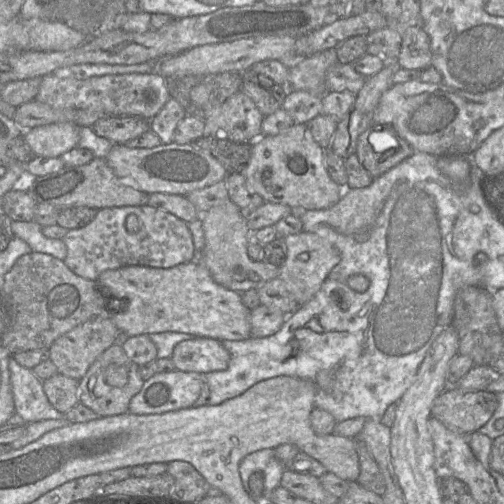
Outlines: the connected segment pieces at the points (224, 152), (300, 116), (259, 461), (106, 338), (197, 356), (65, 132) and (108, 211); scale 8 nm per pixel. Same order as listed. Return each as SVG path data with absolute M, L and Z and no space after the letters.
M203 135L193 143L213 155L229 173L241 172L249 163L252 143L236 143L224 138Z
M290 91L282 108L293 118L295 124L307 124L322 112L322 97L307 91Z
M267 448L247 455L239 465L239 474L245 491L250 492L249 479L253 473L263 475L263 501L280 486L285 466L275 455L275 449Z
M111 319L85 322L53 342L49 348L49 359L56 366L58 374L80 381L95 360L116 343L119 333Z
M203 337L179 342L171 360L176 370L206 374L227 369L230 354L221 341Z
M52 123L25 129L23 139L36 157L57 158L78 146L80 126L70 123Z
M149 205L99 209L88 225L69 230L63 241L67 247L67 256L63 260L66 266L76 275L96 283L99 275L106 270L134 265L170 268L197 259L192 234L187 223L174 214Z

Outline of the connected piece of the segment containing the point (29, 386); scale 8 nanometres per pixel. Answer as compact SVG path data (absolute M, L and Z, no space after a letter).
M12 357L9 370L15 413L25 424L65 417L50 404L43 389L43 381L32 370L22 367Z

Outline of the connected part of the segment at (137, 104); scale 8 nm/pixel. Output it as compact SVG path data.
M158 72L109 74L82 80L48 74L42 77L35 100L53 108L86 109L102 112L106 116L138 116L151 120L170 97L166 77Z

